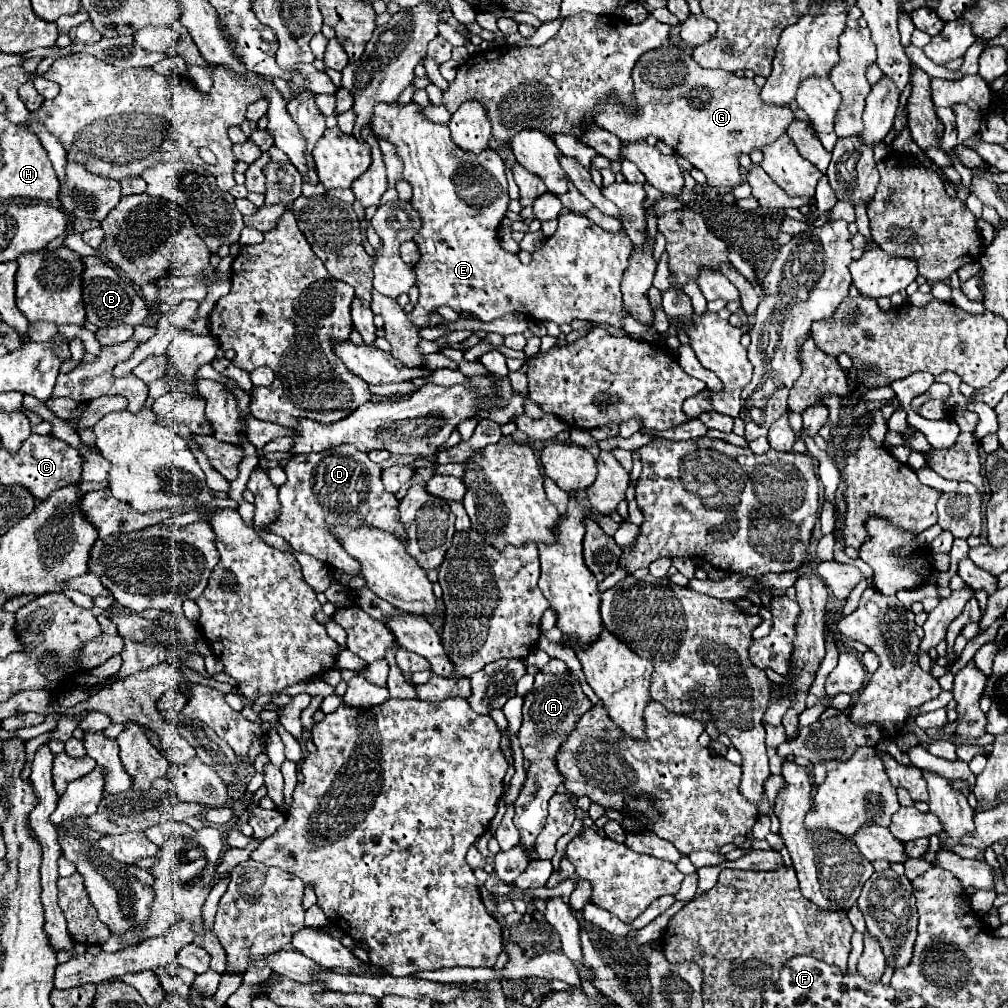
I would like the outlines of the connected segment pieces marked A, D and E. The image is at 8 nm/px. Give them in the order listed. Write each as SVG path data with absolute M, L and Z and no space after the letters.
M538 672L534 678L536 678L534 688L524 698L522 726L518 732L520 748L522 748L524 760L530 762L530 768L528 768L522 792L514 804L514 810L516 810L514 826L520 830L520 842L526 854L530 856L530 860L534 860L534 854L536 854L534 844L538 834L542 832L542 826L548 814L548 800L556 792L556 788L564 782L564 776L556 766L556 756L560 752L560 746L574 730L580 716L592 708L592 702L584 696L580 682L574 676L564 678L564 676Z
M336 446L316 454L294 454L284 466L284 472L288 480L278 490L280 512L276 520L268 524L268 530L282 536L296 552L310 554L332 570L342 570L354 578L362 574L362 566L344 550L342 542L330 534L332 528L374 526L394 534L404 544L408 542L398 514L398 500L384 490L380 480L382 466L374 464L366 452L354 446Z
M396 102L390 106L378 104L374 114L374 134L388 138L396 146L398 156L402 156L404 178L414 190L412 204L418 208L422 218L422 228L414 236L420 250L420 260L414 266L420 300L412 314L430 314L440 306L450 306L462 318L478 318L484 322L518 312L536 322L554 322L558 326L582 318L592 322L608 322L616 328L622 326L624 318L630 318L620 292L620 282L634 250L626 232L612 234L590 222L586 216L572 212L560 214L554 236L546 238L542 250L532 252L532 262L528 266L522 266L518 256L502 250L498 240L498 222L502 222L510 200L502 158L490 148L482 154L466 154L464 150L458 150L458 146L450 140L448 126L426 120L414 102L404 108Z

